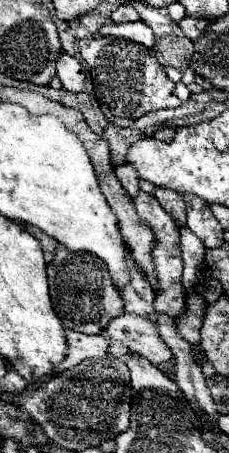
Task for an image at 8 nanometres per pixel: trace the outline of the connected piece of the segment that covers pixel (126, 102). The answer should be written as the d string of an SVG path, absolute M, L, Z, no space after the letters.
M91 37L79 41L79 51L89 65L101 111L111 123L127 127L131 121L125 119L139 119L149 111L179 107L181 101L175 95L175 83L169 81L153 51L145 51L143 45L117 37Z

